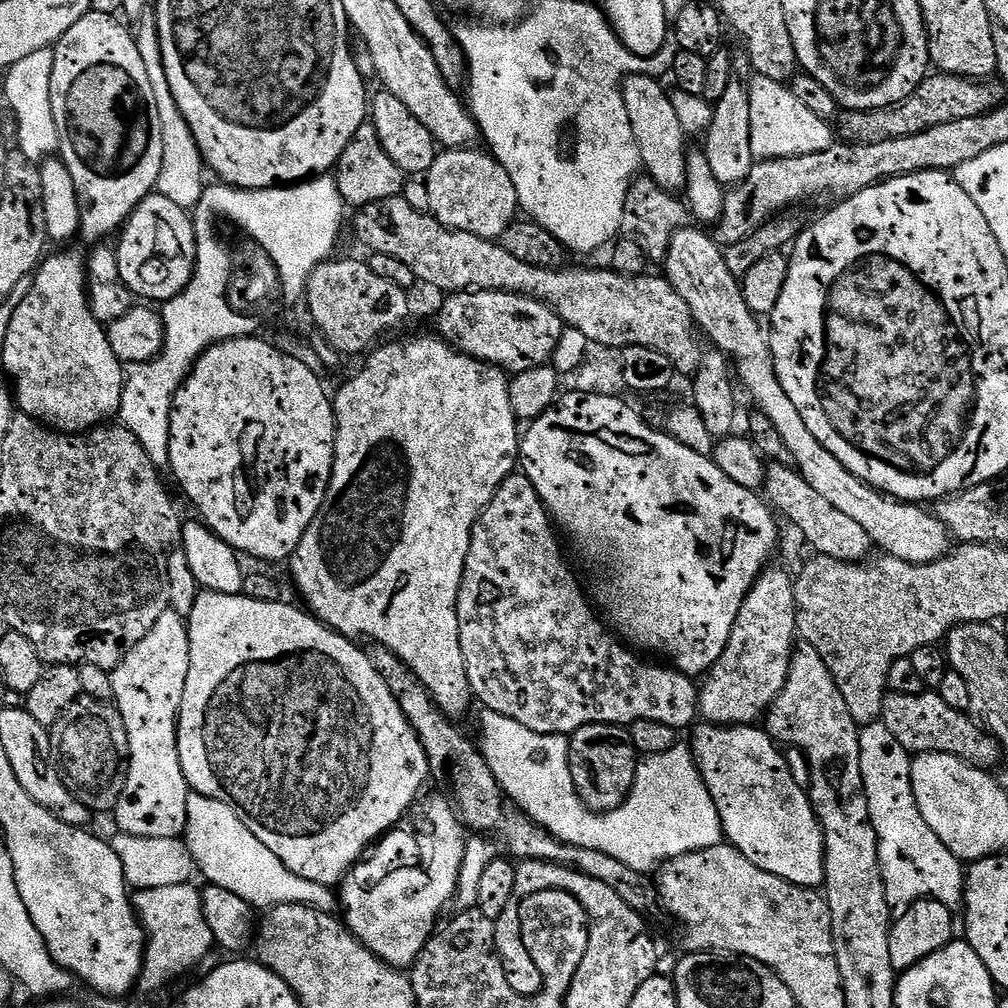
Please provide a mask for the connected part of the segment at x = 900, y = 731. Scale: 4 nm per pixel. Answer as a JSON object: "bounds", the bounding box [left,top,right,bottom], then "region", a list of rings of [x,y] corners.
{"bounds":[880,690,1002,770],"region":[[[925,690],[918,694],[888,692],[880,714],[886,728],[911,754],[941,752],[957,756],[960,760],[985,770],[995,769],[995,764],[1002,759],[1000,743],[995,736],[981,727],[969,713],[954,710],[954,706],[946,706],[946,702],[942,702],[935,691]]]}

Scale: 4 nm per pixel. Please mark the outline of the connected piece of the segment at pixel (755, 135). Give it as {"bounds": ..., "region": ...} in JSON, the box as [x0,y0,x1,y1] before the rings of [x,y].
{"bounds":[748,75,834,159],"region":[[[753,75],[748,84],[750,98],[751,146],[757,159],[794,157],[820,153],[834,142],[829,121],[822,120],[800,103],[792,90],[772,78]]]}

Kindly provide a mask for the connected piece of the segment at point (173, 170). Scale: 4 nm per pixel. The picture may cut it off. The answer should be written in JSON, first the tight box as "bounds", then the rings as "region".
{"bounds":[134,11,206,210],"region":[[[145,11],[135,25],[134,35],[138,54],[146,65],[146,75],[150,78],[150,87],[154,89],[154,103],[158,106],[158,122],[162,122],[162,170],[158,174],[155,191],[161,196],[170,198],[174,206],[182,206],[185,210],[195,210],[198,202],[204,198],[206,187],[206,165],[198,142],[194,142],[194,134],[182,118],[182,110],[174,102],[174,94],[170,90],[170,82],[166,78],[166,70],[162,62],[162,46],[160,35],[156,29],[155,11]]]}

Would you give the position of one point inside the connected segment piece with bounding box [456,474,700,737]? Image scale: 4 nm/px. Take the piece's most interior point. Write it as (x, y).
(535, 651)

